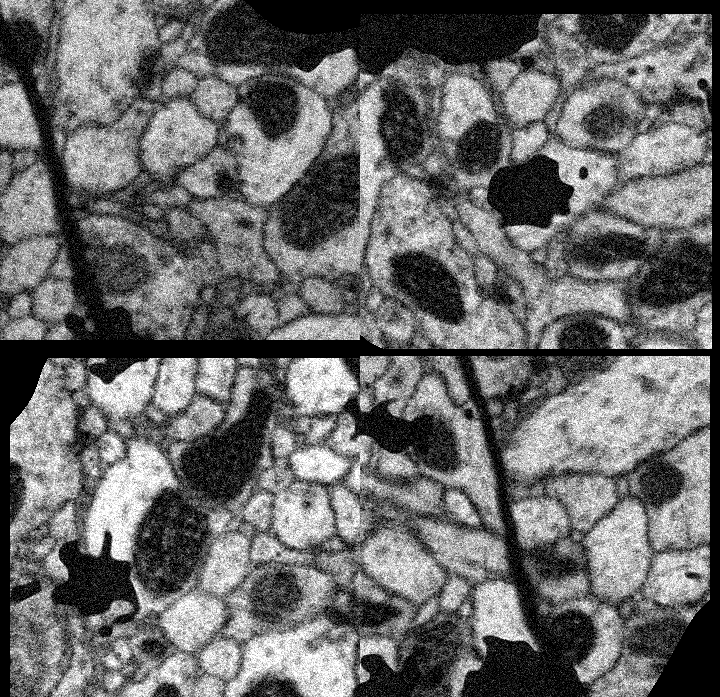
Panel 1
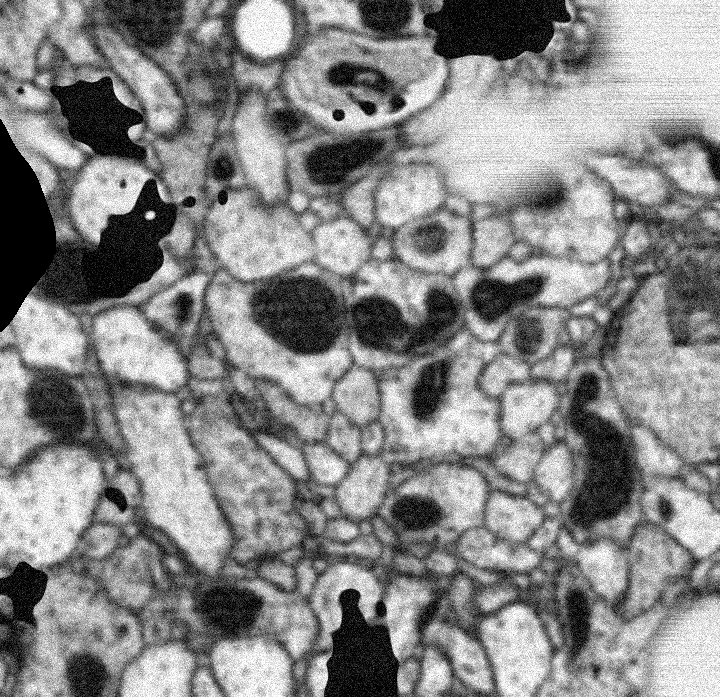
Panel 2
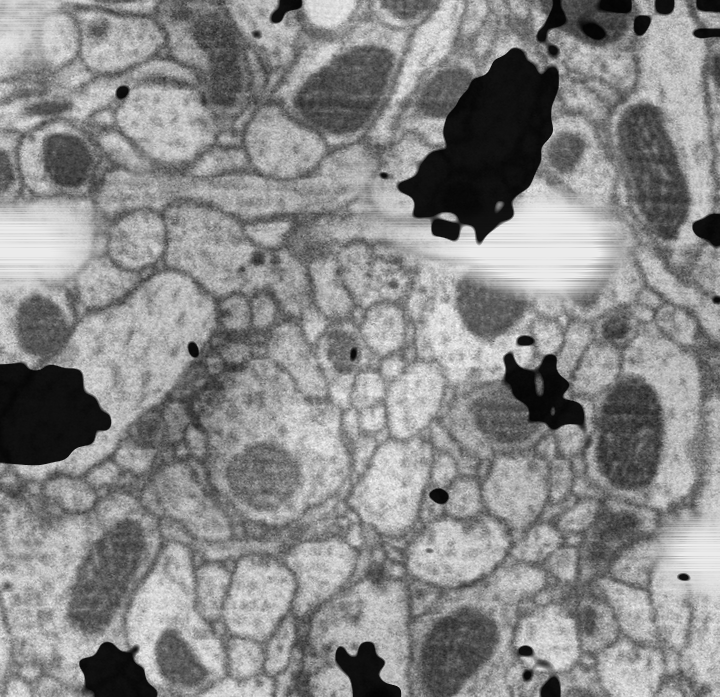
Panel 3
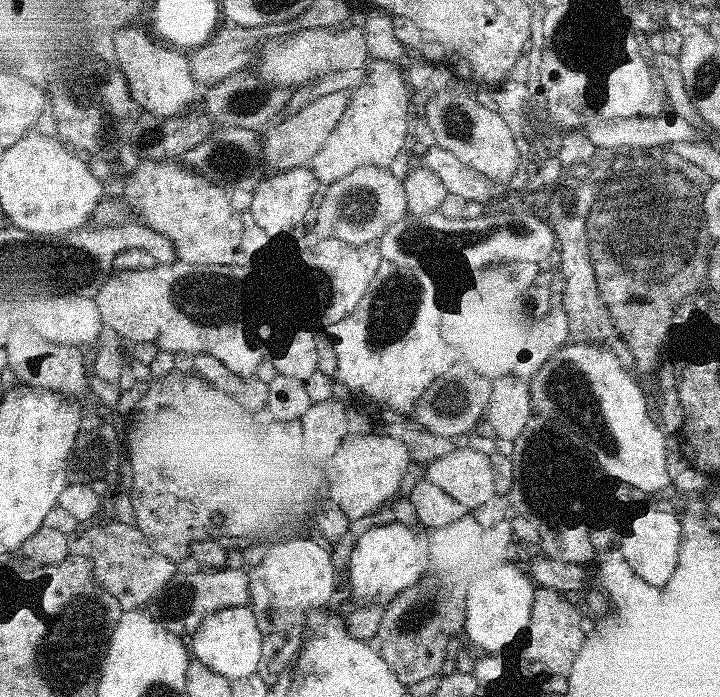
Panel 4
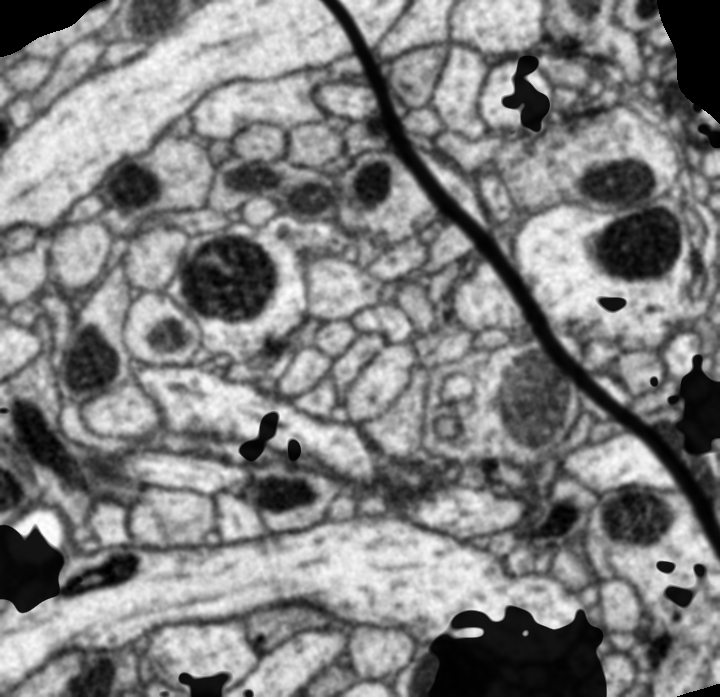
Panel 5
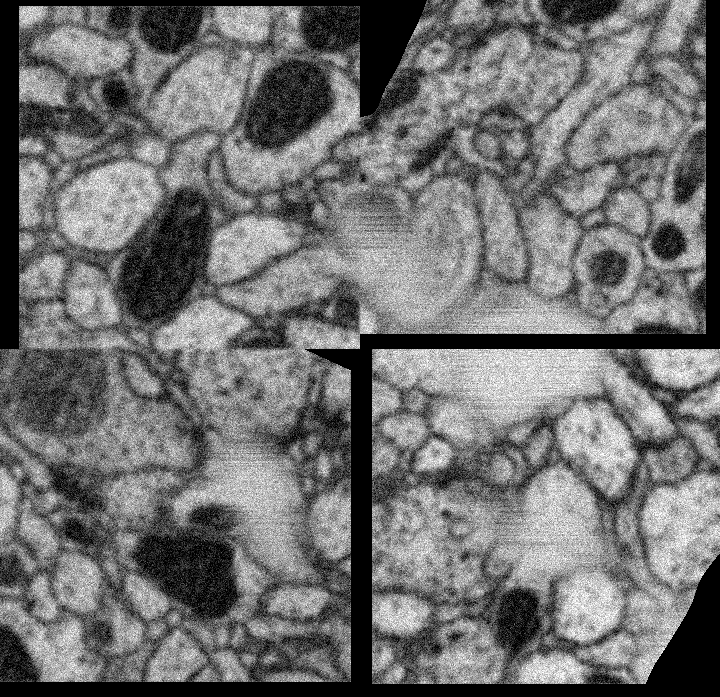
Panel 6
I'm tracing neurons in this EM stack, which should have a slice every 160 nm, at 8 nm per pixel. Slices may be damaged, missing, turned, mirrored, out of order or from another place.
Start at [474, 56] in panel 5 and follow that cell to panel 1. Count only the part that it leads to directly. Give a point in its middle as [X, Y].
[216, 366]

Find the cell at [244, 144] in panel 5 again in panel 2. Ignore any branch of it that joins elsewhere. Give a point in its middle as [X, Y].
[526, 404]

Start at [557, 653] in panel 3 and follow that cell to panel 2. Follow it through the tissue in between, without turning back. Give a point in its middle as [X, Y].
[515, 640]

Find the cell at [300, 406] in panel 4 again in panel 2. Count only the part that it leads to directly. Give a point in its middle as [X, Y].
[344, 436]

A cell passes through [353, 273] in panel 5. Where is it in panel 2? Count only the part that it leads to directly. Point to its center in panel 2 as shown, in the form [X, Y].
[359, 495]

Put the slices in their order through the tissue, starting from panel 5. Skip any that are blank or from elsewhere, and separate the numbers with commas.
5, 3, 1, 4, 6, 2

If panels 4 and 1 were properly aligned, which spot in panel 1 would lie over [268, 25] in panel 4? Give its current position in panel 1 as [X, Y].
[600, 309]

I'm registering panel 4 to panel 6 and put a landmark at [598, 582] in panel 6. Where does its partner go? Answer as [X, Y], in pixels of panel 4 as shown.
[254, 657]

